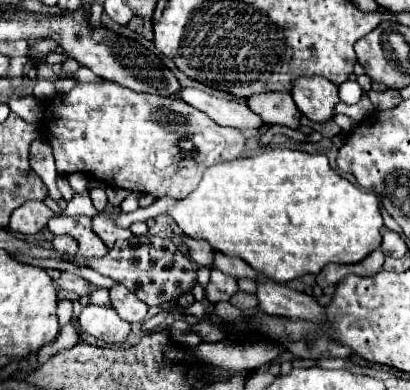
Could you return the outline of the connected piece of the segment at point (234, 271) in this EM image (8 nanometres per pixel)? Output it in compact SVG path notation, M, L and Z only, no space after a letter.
M215 252L215 254L213 254L213 268L221 270L221 272L233 276L233 278L243 278L243 276L247 276L247 278L255 280L257 274L259 274L257 270L253 270L251 266L247 266L247 262L243 262L241 258L231 258L231 256L221 254L221 252Z

